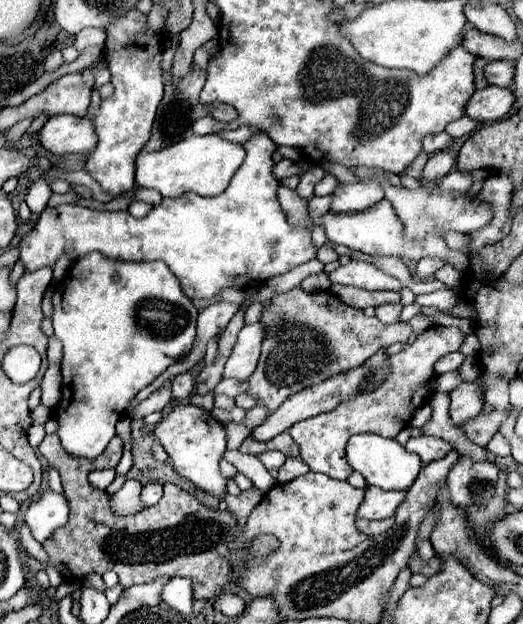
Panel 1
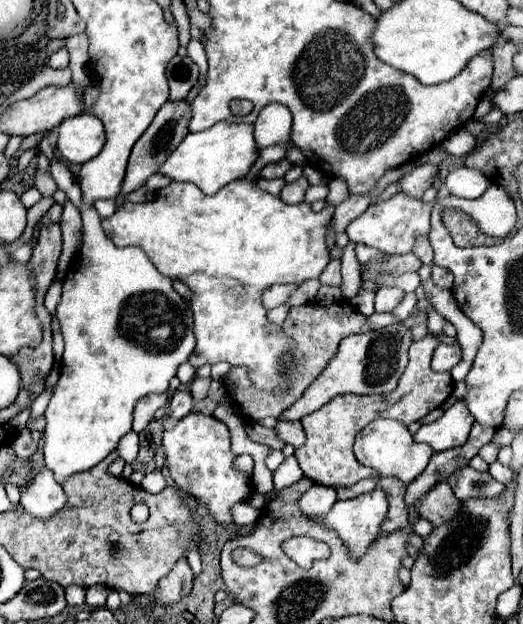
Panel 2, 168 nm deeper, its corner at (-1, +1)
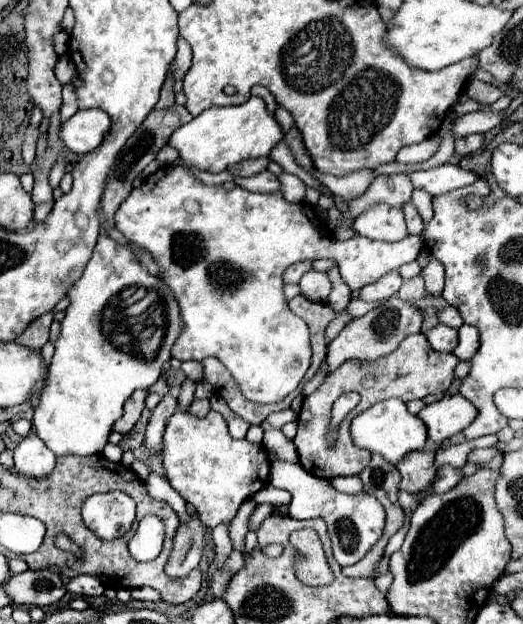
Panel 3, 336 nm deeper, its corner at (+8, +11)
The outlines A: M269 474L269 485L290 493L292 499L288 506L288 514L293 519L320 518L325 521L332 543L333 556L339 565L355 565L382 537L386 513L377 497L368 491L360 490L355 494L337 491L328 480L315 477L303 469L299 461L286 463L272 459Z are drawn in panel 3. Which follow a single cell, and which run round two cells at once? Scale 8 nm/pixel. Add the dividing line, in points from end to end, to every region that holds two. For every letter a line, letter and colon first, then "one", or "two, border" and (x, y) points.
A: one

